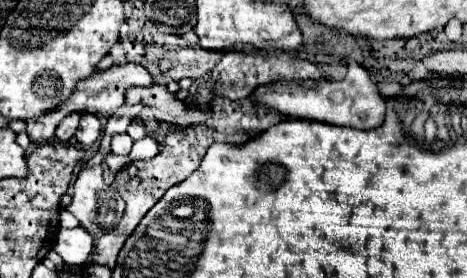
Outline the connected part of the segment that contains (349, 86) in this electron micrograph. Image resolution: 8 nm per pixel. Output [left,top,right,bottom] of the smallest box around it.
[254,58,386,130]

